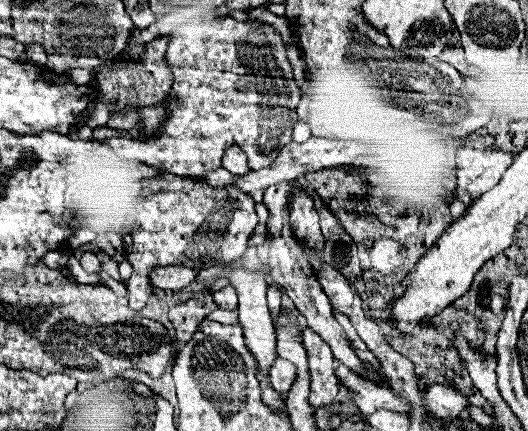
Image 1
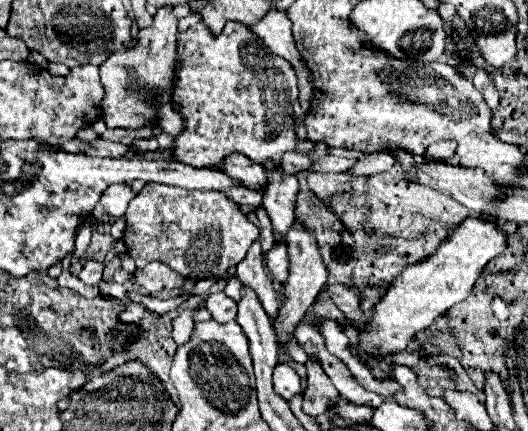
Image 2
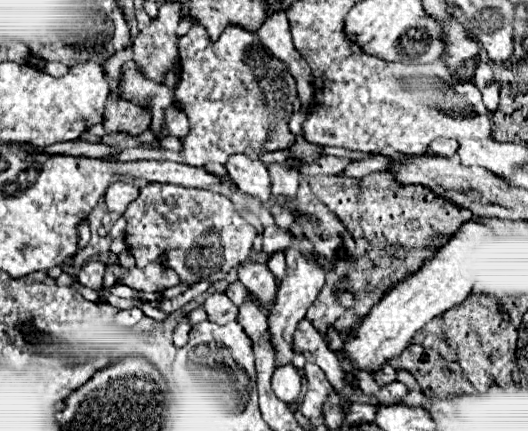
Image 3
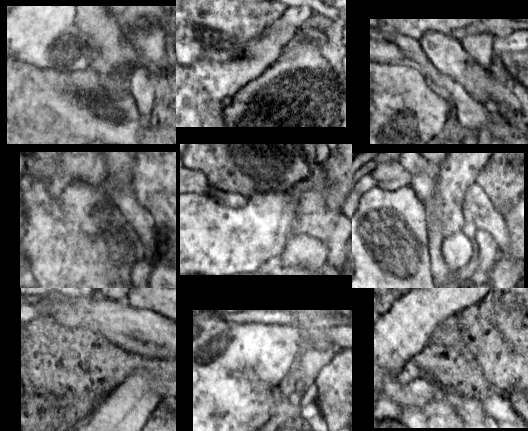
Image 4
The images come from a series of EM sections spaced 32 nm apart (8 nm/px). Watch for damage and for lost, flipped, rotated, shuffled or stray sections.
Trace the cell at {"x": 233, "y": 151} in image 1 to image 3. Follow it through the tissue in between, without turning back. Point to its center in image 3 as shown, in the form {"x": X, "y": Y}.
{"x": 252, "y": 176}

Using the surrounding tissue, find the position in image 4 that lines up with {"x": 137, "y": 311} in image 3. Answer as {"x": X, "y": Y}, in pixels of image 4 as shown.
{"x": 307, "y": 6}

